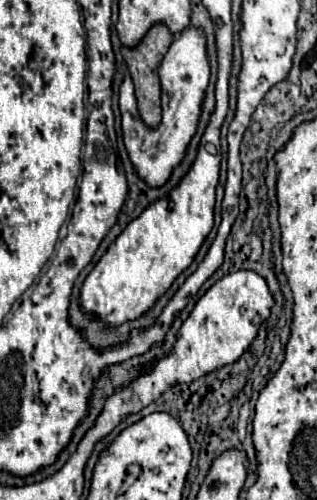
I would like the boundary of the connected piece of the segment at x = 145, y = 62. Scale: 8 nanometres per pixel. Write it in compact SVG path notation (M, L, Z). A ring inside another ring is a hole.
M155 23L145 37L139 41L139 45L135 47L123 47L123 59L127 63L127 69L131 73L131 79L135 83L135 97L139 103L139 115L145 121L145 125L149 127L157 127L161 123L161 85L159 85L159 75L157 69L169 49L169 45L173 43L175 35L167 29L167 25L163 23Z

